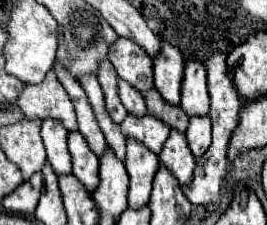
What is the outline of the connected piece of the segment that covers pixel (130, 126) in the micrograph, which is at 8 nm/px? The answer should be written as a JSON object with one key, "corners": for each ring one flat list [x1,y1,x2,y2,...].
{"corners":[[127,115,125,121,121,123,121,133,127,139,141,141,149,151,159,155,167,137,169,137,169,127,163,121,159,121,157,117,151,117,151,115,145,115,141,119]]}

